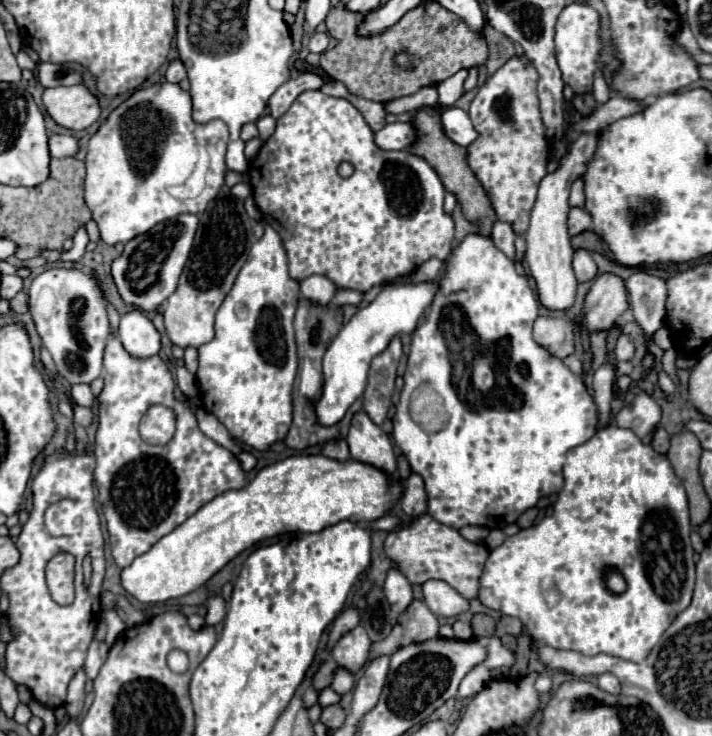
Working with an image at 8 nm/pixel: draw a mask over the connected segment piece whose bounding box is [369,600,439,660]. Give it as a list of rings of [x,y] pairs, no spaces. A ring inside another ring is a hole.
[[[413,600],[399,620],[401,622],[393,628],[393,632],[383,642],[375,642],[371,646],[369,660],[379,656],[391,656],[395,650],[403,646],[409,646],[413,642],[425,642],[437,636],[439,622],[435,614],[421,600]]]

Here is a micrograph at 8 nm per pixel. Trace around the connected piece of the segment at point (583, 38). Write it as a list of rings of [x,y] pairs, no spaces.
[[[573,2],[565,6],[565,10],[559,14],[557,20],[557,32],[555,32],[555,48],[557,48],[557,62],[563,72],[565,84],[573,88],[573,92],[581,94],[585,90],[591,90],[593,72],[599,64],[599,14],[589,6],[581,2]]]

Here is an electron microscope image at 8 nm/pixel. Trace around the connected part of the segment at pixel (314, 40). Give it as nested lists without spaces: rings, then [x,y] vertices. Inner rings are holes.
[[[315,32],[307,44],[307,50],[313,54],[323,54],[327,50],[327,44],[329,44],[329,36]]]

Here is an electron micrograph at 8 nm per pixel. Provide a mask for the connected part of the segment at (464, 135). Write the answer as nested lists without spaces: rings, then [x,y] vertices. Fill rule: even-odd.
[[[449,108],[441,112],[441,122],[445,128],[445,134],[459,146],[469,146],[479,136],[477,130],[471,126],[471,118],[461,108]]]

